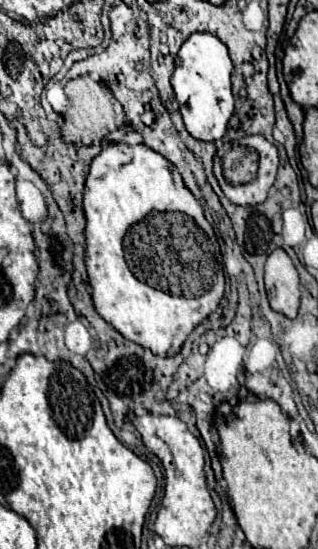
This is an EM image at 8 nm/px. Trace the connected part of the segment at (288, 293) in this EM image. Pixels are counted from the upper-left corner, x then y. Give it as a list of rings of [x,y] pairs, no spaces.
[[[273,250],[265,262],[265,290],[271,310],[295,318],[299,310],[299,274],[285,250]]]

